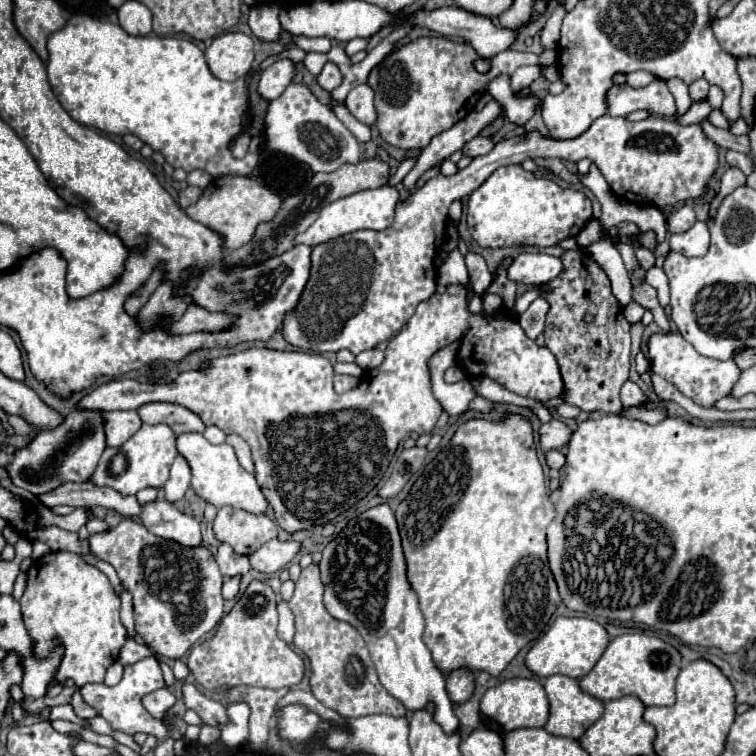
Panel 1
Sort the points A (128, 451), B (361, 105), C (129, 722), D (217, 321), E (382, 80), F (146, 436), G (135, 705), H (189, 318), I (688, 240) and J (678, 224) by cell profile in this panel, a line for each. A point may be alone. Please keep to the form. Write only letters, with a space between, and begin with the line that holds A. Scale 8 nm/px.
A F
B
C G
D H
E
I
J

